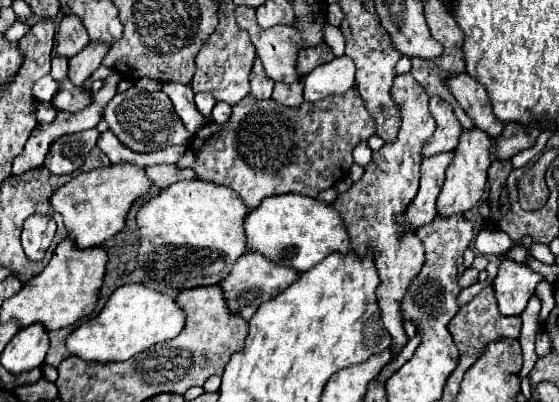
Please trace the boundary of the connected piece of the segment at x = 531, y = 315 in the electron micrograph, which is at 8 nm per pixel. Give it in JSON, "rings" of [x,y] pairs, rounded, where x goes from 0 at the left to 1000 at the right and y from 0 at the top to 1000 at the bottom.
{"rings":[[[953,734],[946,744],[946,759],[939,769],[939,779],[932,784],[936,794],[936,818],[932,818],[932,838],[928,853],[936,863],[936,913],[928,923],[928,943],[939,943],[946,933],[946,923],[953,918],[957,898],[961,898],[961,878],[957,878],[957,843],[964,828],[964,774],[968,774],[968,754],[964,744]]]}

